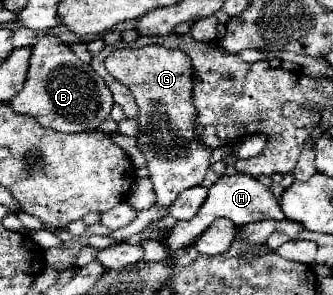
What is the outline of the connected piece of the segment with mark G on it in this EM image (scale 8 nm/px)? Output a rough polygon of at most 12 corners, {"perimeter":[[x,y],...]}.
{"perimeter":[[151,44],[104,65],[139,106],[157,204],[201,184],[191,60]]}

